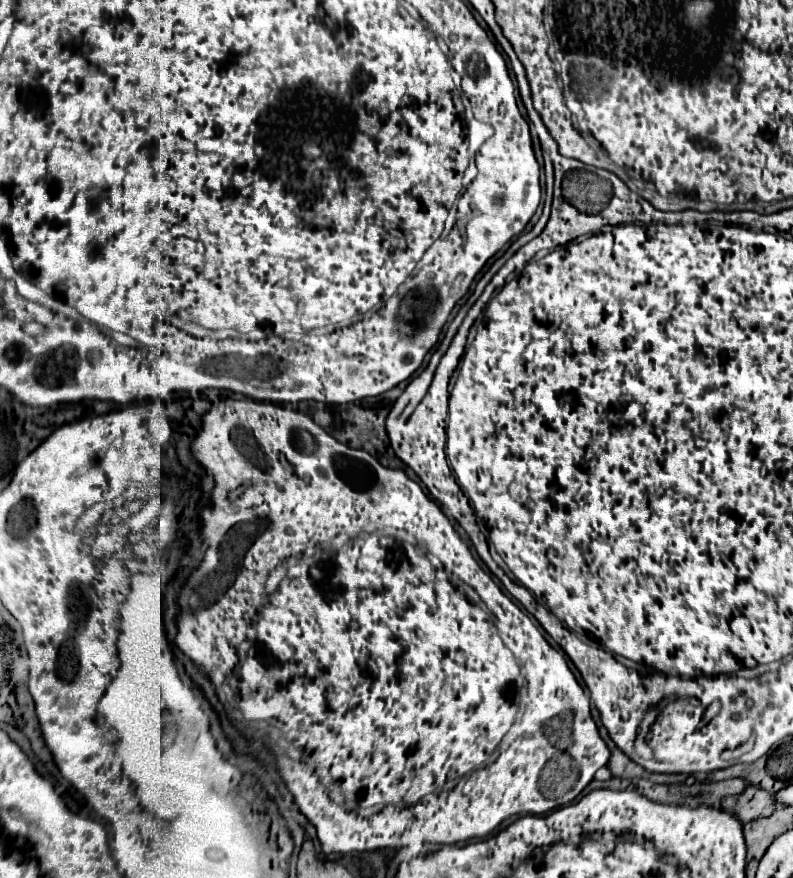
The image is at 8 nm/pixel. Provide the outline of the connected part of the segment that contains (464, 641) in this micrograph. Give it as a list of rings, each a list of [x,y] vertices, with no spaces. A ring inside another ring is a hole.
[[[222,400],[208,410],[202,418],[202,430],[196,436],[192,444],[192,452],[196,460],[210,470],[210,474],[216,480],[216,488],[212,492],[212,510],[202,512],[202,534],[208,544],[204,552],[204,560],[200,568],[188,578],[188,584],[184,586],[182,602],[180,602],[180,618],[178,618],[178,636],[176,644],[178,648],[184,648],[188,656],[204,670],[208,672],[210,680],[214,680],[216,672],[226,672],[226,676],[232,674],[232,670],[238,664],[238,648],[248,640],[250,626],[254,616],[258,614],[258,608],[262,608],[262,616],[256,622],[256,640],[254,646],[248,650],[236,680],[238,684],[238,695],[235,697],[230,708],[226,709],[227,716],[237,717],[237,709],[242,710],[241,720],[232,720],[235,725],[246,734],[247,738],[256,738],[258,734],[272,738],[284,738],[284,741],[270,741],[276,751],[279,746],[279,755],[286,755],[293,760],[301,760],[303,751],[306,756],[312,756],[316,764],[330,766],[332,778],[342,782],[342,788],[346,794],[354,794],[358,804],[362,808],[382,804],[382,808],[372,816],[360,816],[356,810],[346,810],[344,806],[334,804],[328,798],[328,790],[320,784],[316,772],[312,766],[296,764],[292,762],[290,774],[288,774],[288,788],[294,794],[294,802],[298,804],[298,810],[316,826],[318,838],[322,842],[322,852],[354,852],[354,850],[378,850],[378,848],[402,848],[414,842],[434,842],[434,844],[456,844],[470,838],[484,838],[496,830],[496,826],[514,816],[514,814],[546,814],[554,810],[556,806],[570,804],[590,782],[598,768],[602,768],[608,758],[610,750],[600,738],[596,724],[590,716],[590,702],[580,684],[576,682],[574,674],[570,672],[566,660],[562,654],[558,654],[542,636],[538,626],[529,614],[520,610],[486,574],[478,562],[474,560],[470,548],[460,540],[450,520],[444,516],[440,506],[430,500],[424,490],[410,480],[402,470],[384,468],[376,458],[372,458],[364,450],[354,450],[342,442],[338,442],[334,436],[324,432],[312,417],[299,410],[282,408],[276,404],[264,404],[256,400]],[[388,534],[414,534],[414,540],[398,540],[396,536]],[[288,558],[296,558],[298,564],[290,566],[286,572],[286,578],[280,582],[278,590],[274,594],[266,594],[266,580],[270,572],[284,564]],[[458,680],[470,680],[470,684],[464,688],[464,696],[458,700]],[[528,688],[530,704],[526,704],[524,716],[522,716],[522,728],[518,732],[510,732],[520,690]],[[502,738],[506,738],[504,750],[498,754],[494,762],[488,762],[488,752],[494,750]],[[450,778],[456,778],[456,784],[446,790],[446,782]]]

